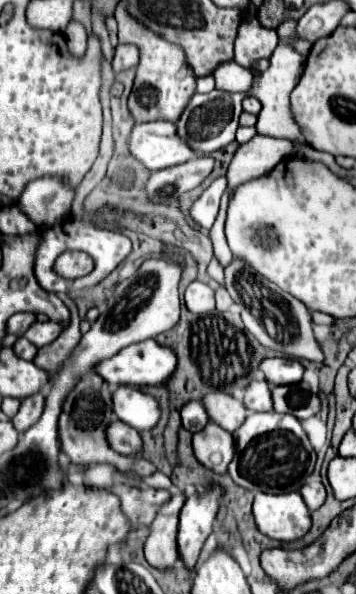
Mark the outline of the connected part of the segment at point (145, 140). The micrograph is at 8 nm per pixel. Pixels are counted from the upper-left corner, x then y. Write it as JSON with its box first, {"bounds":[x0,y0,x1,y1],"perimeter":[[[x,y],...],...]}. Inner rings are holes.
{"bounds":[130,121,196,171],"perimeter":[[[150,121],[140,123],[132,129],[130,151],[150,171],[174,167],[186,163],[196,153],[176,133],[172,121]]]}

